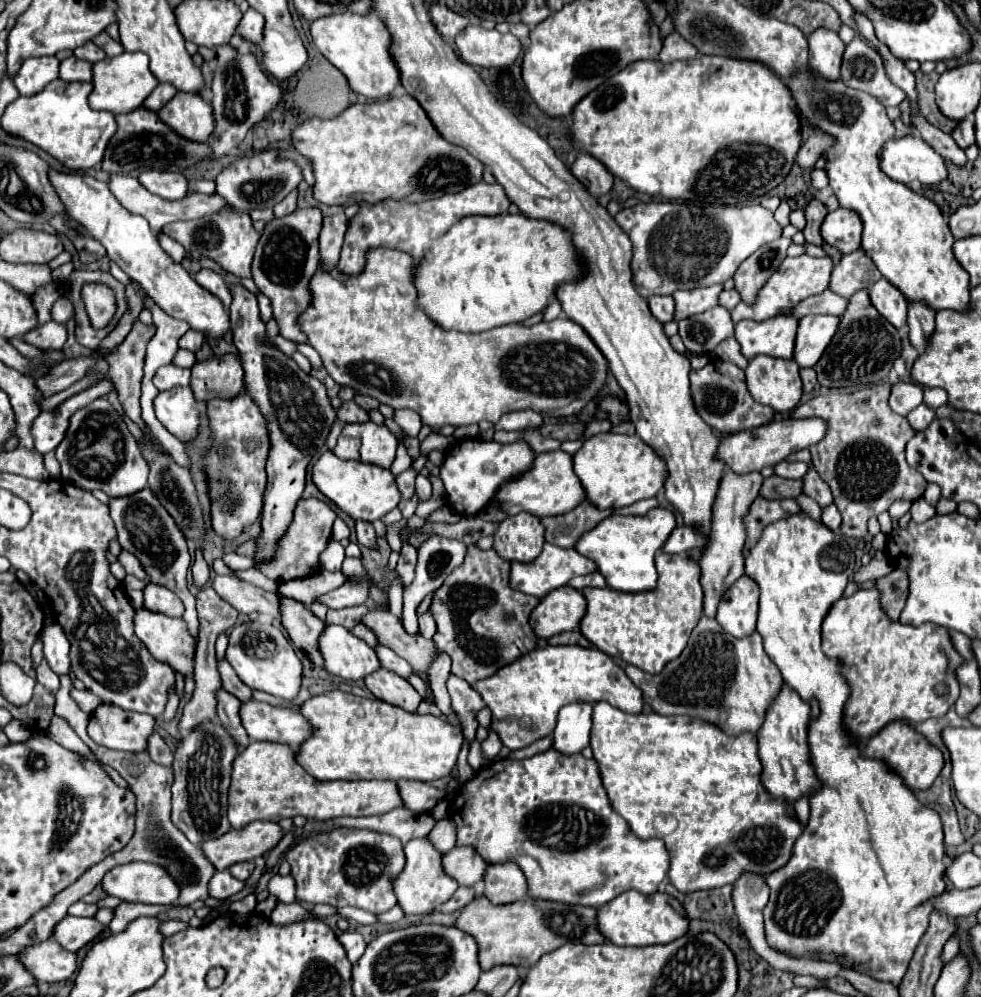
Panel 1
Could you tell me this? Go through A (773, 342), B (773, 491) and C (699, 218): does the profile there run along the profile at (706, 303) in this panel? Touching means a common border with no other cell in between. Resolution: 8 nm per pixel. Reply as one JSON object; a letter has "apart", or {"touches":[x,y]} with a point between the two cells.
{"A":"apart","B":"apart","C":{"touches":[696,287]}}

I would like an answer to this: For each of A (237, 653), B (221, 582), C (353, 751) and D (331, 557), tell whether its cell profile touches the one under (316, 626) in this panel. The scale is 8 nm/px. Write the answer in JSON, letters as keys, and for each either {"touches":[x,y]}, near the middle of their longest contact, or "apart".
{"A":{"touches":[287,636]},"B":{"touches":[279,608]},"C":"apart","D":"apart"}

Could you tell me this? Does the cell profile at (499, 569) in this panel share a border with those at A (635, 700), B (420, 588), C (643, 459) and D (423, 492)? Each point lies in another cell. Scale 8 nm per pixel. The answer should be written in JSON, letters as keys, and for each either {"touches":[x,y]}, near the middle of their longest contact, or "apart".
{"A":{"touches":[503,666]},"B":{"touches":[453,570]},"C":"apart","D":"apart"}

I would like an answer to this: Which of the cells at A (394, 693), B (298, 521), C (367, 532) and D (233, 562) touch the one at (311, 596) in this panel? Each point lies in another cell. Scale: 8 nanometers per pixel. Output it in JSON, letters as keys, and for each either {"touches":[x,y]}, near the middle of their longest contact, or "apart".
{"A":"apart","B":{"touches":[300,578]},"C":"apart","D":"apart"}

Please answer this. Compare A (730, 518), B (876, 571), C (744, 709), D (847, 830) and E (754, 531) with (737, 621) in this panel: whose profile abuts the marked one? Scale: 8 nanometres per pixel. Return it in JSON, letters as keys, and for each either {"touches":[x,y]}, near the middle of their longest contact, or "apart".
{"A":{"touches":[725,592]},"B":"apart","C":{"touches":[731,634]},"D":{"touches":[758,597]},"E":"apart"}

